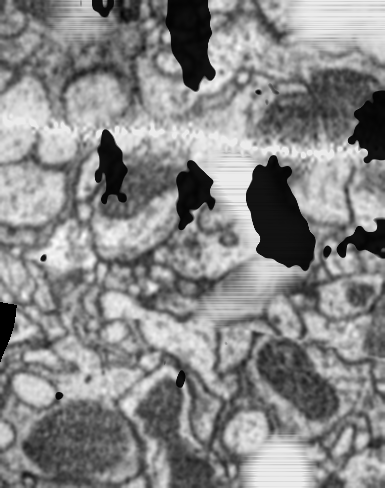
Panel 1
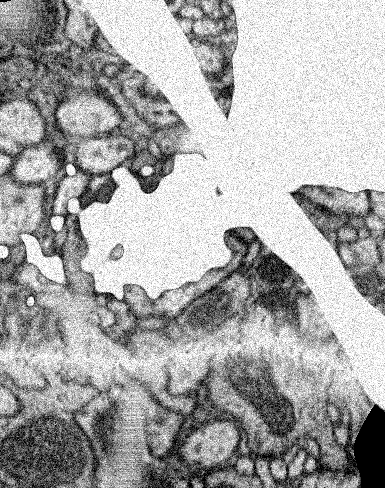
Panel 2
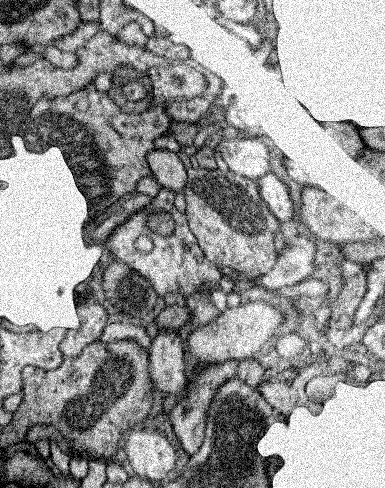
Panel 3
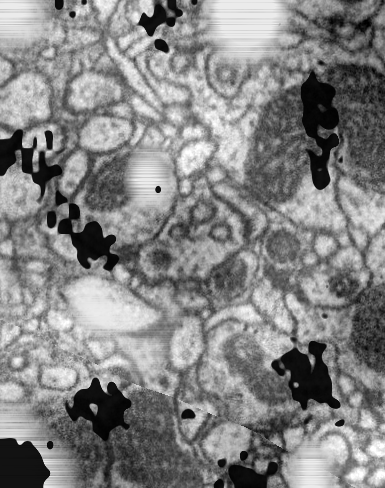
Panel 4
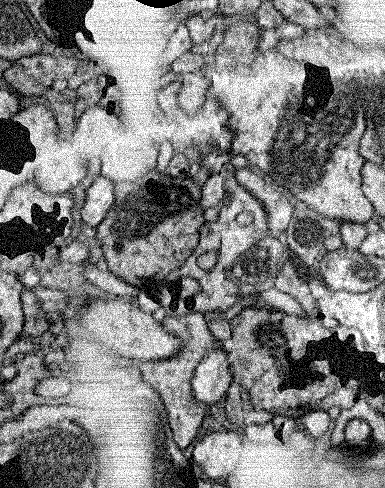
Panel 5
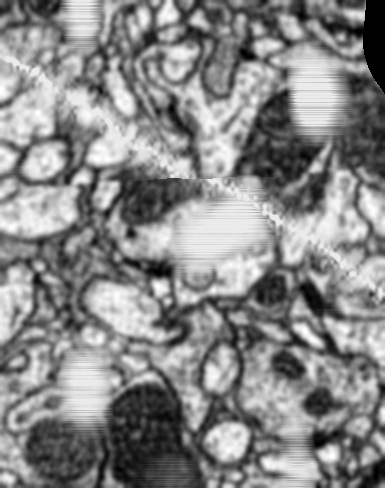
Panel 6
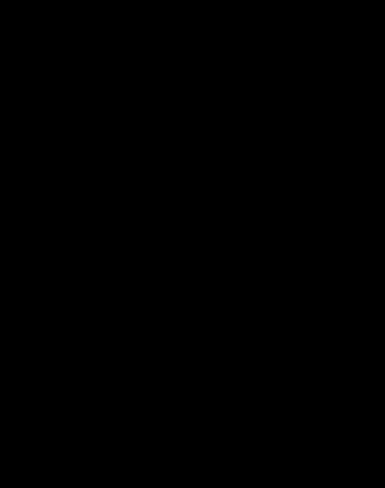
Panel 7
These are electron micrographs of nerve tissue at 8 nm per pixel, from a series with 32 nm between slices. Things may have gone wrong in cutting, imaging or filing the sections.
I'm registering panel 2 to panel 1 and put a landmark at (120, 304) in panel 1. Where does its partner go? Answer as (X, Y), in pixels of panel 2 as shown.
(85, 334)

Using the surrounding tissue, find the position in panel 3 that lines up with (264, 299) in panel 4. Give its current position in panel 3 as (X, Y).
(94, 319)

